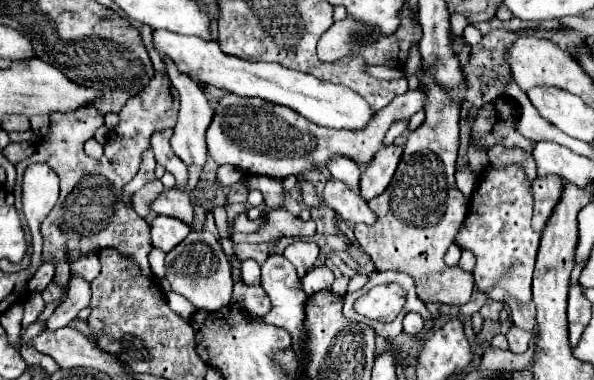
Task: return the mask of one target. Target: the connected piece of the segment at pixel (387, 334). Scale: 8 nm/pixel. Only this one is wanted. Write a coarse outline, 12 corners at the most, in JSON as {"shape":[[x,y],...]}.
{"shape":[[402,314],[390,324],[361,317],[382,338],[396,338],[402,332]]}

